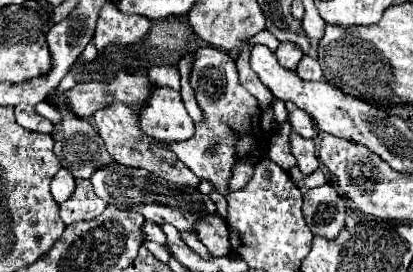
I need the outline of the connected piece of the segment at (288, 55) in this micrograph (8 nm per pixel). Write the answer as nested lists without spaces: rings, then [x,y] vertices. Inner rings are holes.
[[[280,43],[274,53],[276,53],[276,57],[278,57],[278,63],[280,63],[282,67],[290,69],[290,71],[296,71],[298,61],[300,61],[302,55],[304,55],[304,53],[300,51],[300,47],[296,47],[294,43]]]

